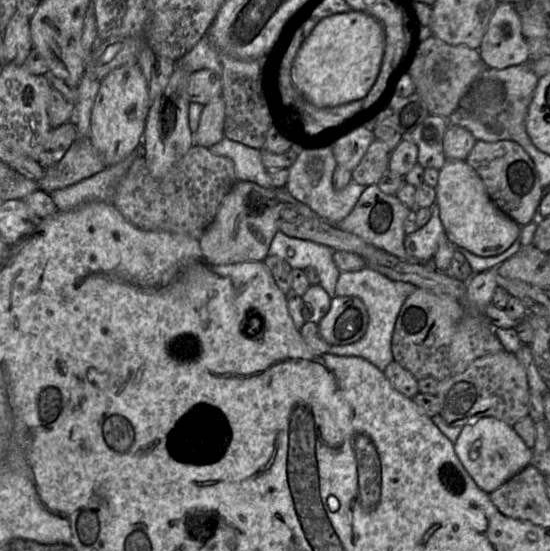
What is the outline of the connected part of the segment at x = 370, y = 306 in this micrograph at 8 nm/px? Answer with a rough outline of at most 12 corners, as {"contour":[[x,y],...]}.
{"contour":[[368,267],[340,273],[335,296],[361,299],[369,323],[358,341],[325,353],[383,371],[402,304],[416,287]]}

